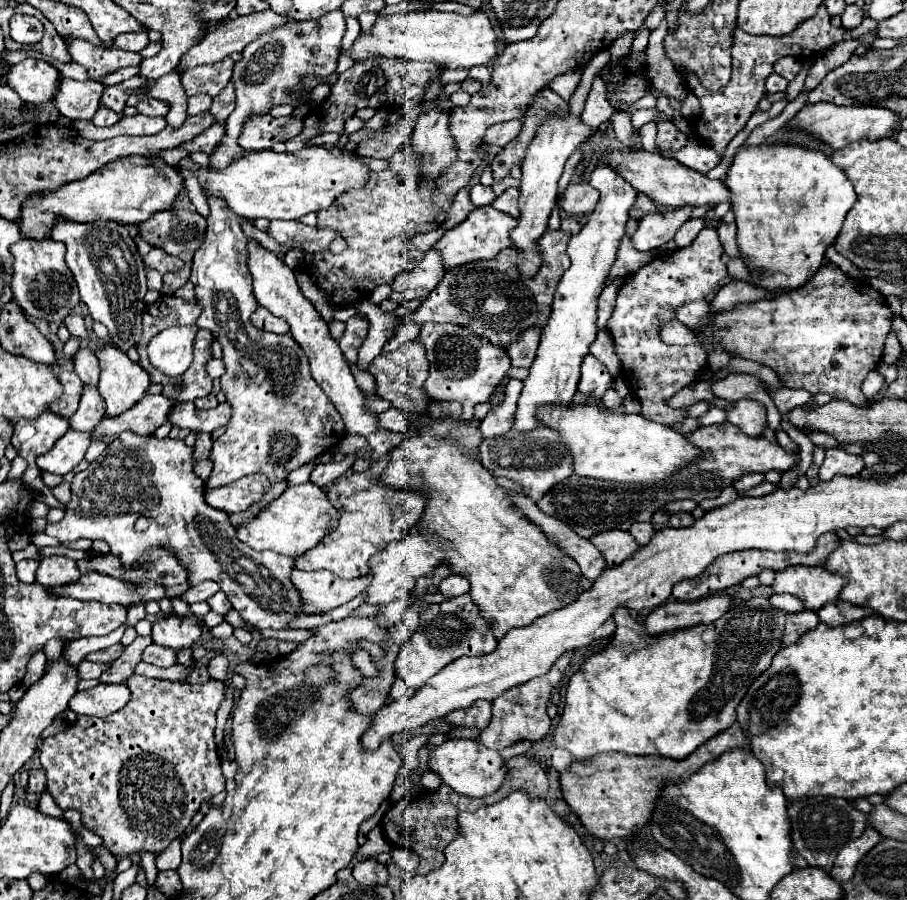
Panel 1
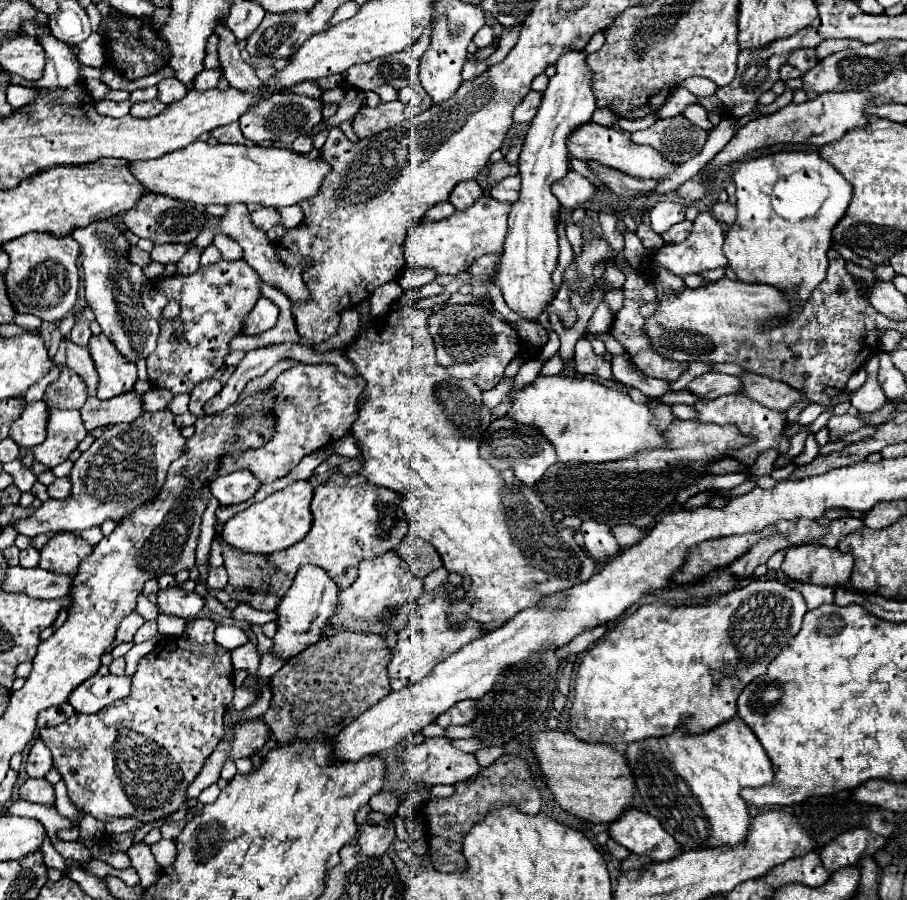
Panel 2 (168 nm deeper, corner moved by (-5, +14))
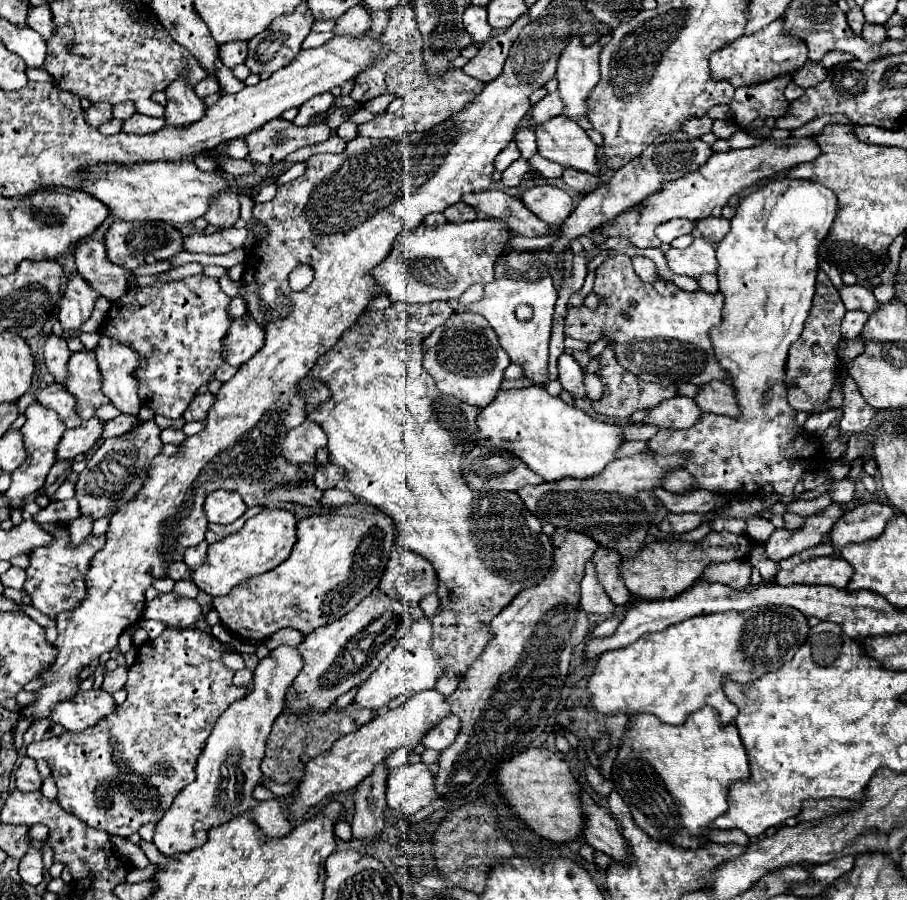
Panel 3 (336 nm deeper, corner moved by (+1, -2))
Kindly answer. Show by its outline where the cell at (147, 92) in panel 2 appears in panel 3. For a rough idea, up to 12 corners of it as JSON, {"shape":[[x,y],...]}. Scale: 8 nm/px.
{"shape":[[131,102],[113,106],[113,118],[127,120],[135,114]]}

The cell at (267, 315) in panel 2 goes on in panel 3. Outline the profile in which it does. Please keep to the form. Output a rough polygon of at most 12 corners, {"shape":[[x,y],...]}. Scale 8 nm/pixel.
{"shape":[[249,316],[231,322],[227,352],[241,366],[261,346],[263,328]]}

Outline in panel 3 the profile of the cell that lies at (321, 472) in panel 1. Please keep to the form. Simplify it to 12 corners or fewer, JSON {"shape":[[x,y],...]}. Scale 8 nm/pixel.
{"shape":[[327,462],[317,466],[315,486],[319,490],[335,488],[343,470]]}

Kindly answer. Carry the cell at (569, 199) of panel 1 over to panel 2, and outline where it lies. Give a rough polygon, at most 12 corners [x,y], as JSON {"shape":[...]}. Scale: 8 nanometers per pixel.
{"shape":[[569,170],[553,184],[561,206],[573,210],[593,200],[597,188]]}

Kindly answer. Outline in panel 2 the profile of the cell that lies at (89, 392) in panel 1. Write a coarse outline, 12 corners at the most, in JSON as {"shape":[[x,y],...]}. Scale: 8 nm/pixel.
{"shape":[[69,342],[67,366],[95,396],[99,376],[89,350]]}

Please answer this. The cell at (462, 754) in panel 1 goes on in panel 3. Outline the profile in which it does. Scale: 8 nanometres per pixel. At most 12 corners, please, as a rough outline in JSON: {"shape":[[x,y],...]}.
{"shape":[[419,764],[389,772],[387,806],[411,816],[437,800],[433,774]]}

